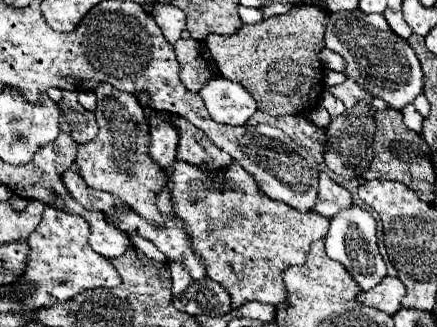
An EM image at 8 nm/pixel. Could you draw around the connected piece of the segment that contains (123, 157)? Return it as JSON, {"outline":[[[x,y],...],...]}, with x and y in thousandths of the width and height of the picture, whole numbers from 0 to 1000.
{"outline":[[[227,257],[217,269],[217,287],[217,355],[227,379],[227,410],[208,434],[181,446],[172,489],[195,563],[204,575],[240,581],[272,599],[323,667],[378,685],[378,673],[368,673],[355,606],[368,575],[387,563],[387,538],[373,514],[359,514],[359,502],[350,502],[350,483],[341,477],[341,379],[318,306],[304,287],[277,281],[249,257]]]}

